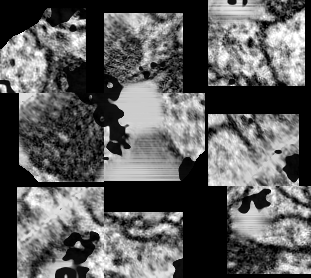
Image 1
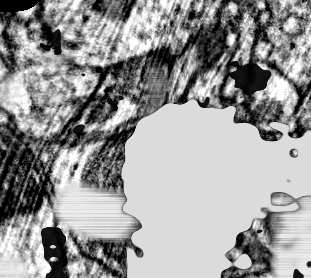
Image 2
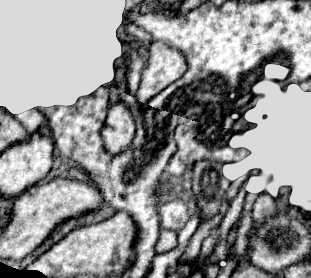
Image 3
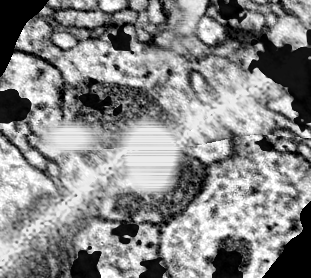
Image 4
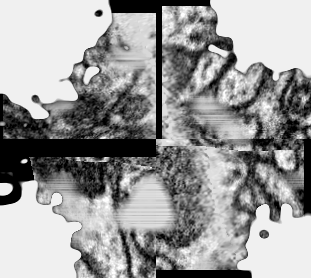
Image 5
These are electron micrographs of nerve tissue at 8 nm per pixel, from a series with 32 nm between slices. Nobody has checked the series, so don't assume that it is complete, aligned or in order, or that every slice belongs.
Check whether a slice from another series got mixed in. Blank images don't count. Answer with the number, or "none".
3

